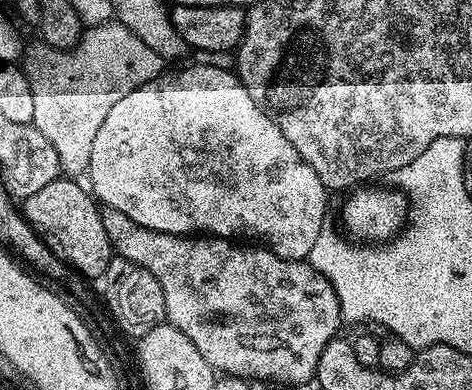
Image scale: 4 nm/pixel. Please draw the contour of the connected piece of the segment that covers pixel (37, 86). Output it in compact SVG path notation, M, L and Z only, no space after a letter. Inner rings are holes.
M117 22L87 27L76 47L69 50L38 46L31 54L30 61L24 64L24 71L30 77L30 89L36 102L33 124L38 127L40 134L44 134L44 138L48 138L48 142L52 142L56 149L56 158L60 158L62 172L67 177L82 178L89 173L92 142L104 123L104 118L108 118L112 106L116 106L120 98L128 98L132 90L159 79L163 75L162 68L166 68L167 64L168 61L160 58L156 50L144 46L144 42L140 42L140 38L132 34L132 30Z

